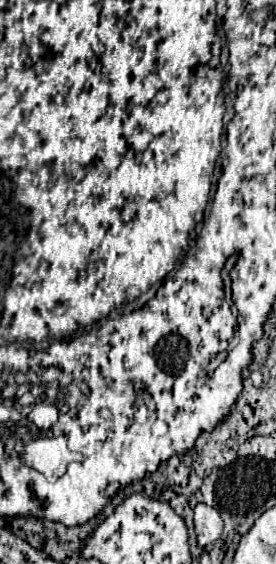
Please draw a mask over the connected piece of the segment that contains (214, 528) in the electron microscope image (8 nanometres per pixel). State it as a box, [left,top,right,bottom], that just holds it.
[195,503,223,547]

